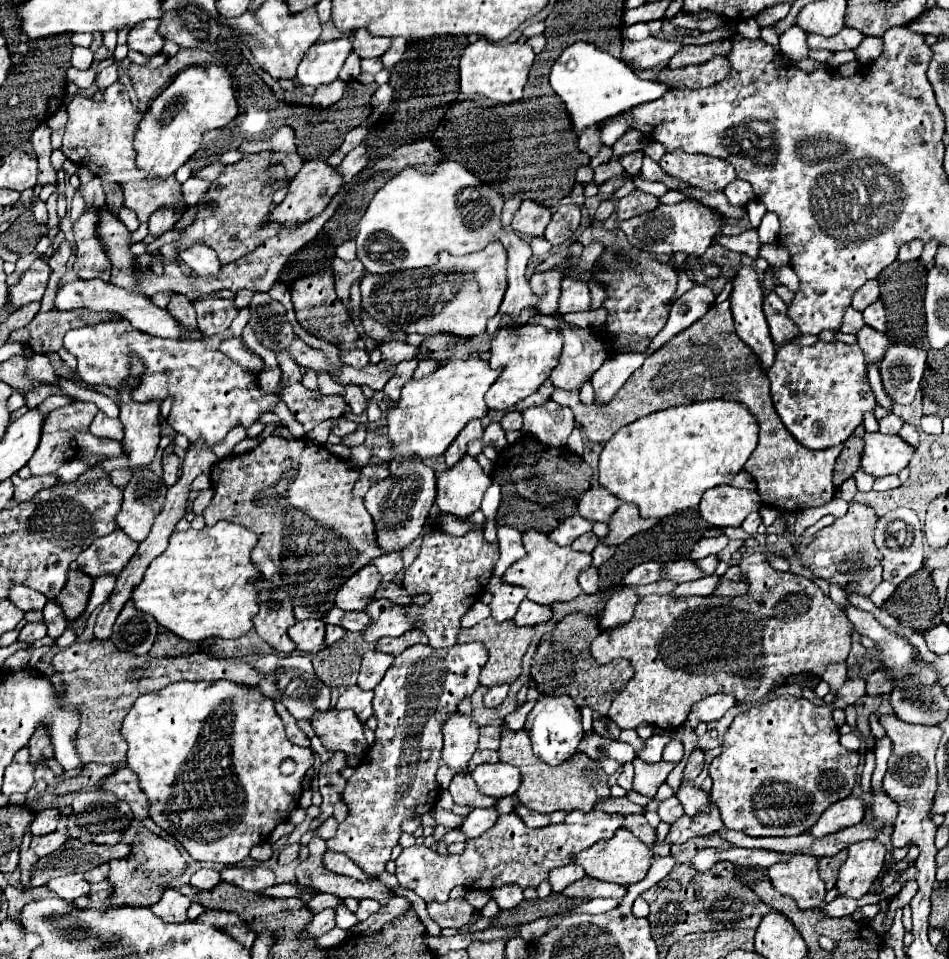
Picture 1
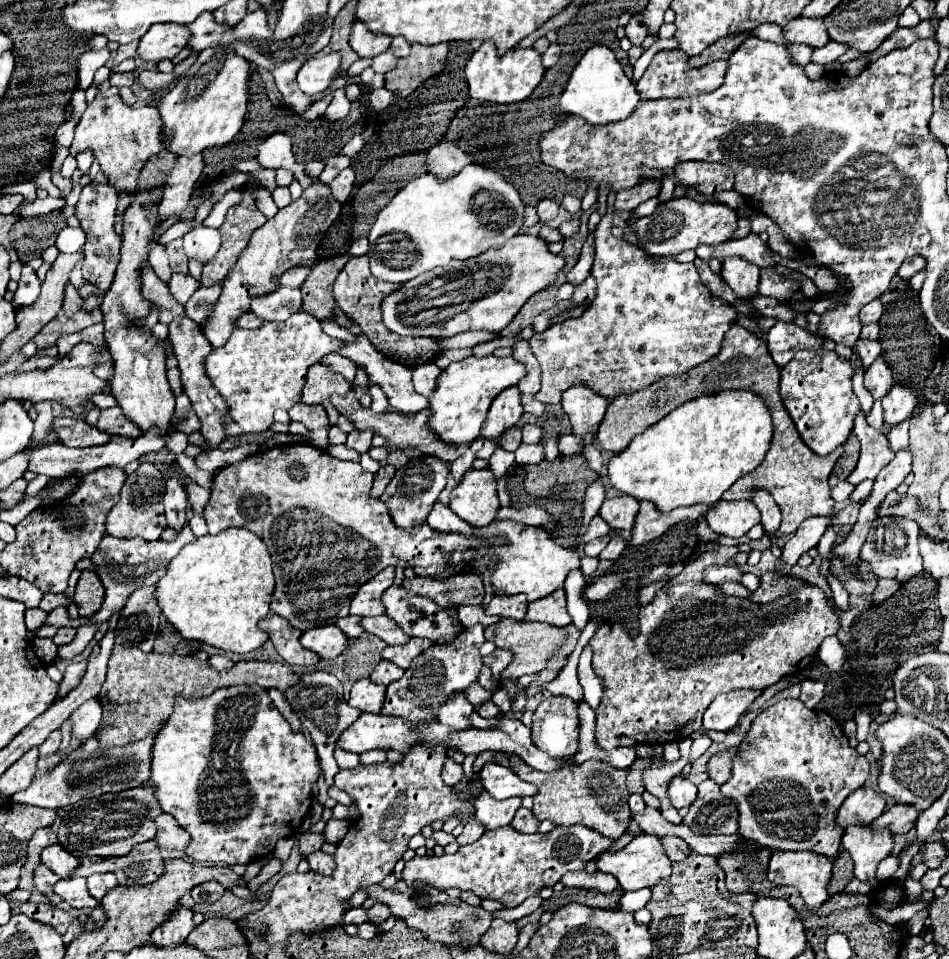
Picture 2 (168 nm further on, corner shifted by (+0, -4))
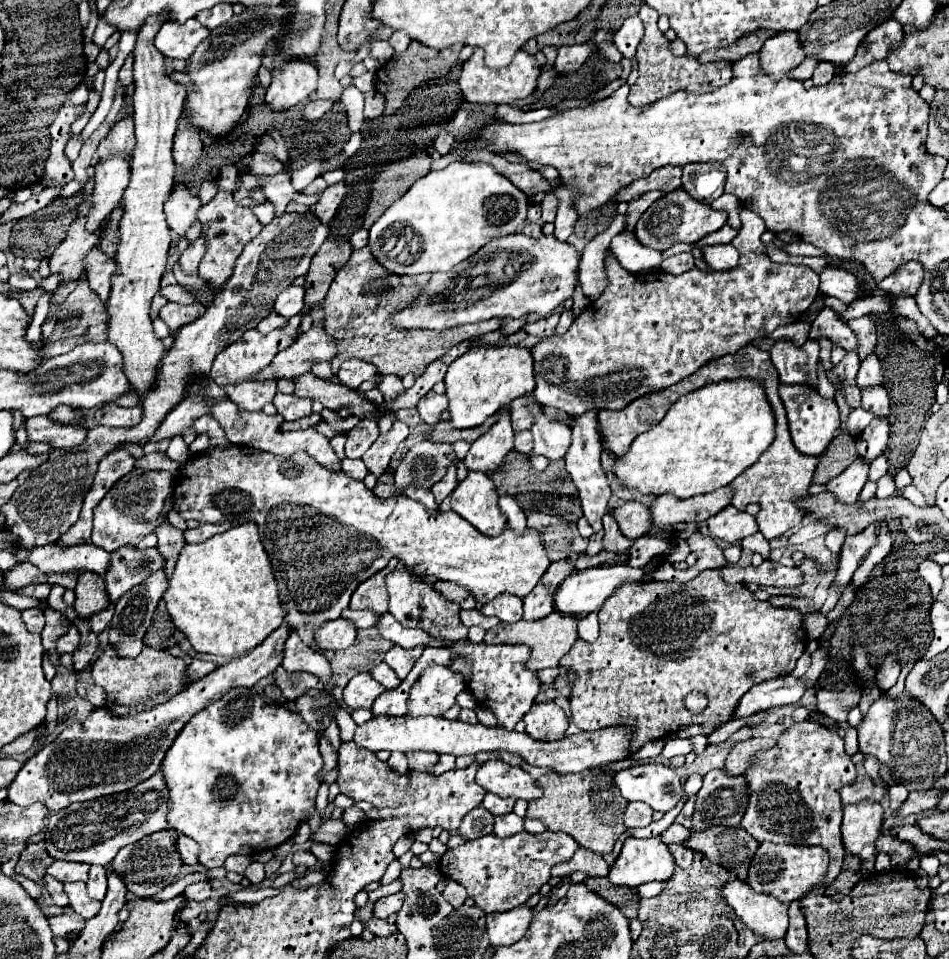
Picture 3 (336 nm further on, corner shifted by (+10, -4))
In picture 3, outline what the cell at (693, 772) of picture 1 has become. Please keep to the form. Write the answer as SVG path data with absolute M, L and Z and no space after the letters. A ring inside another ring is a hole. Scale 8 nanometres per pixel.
M746 739L736 743L736 747L732 747L732 751L726 757L724 763L724 771L726 775L740 775L744 773L746 765L750 765L750 759L754 757L756 751L772 747L776 743L776 739Z

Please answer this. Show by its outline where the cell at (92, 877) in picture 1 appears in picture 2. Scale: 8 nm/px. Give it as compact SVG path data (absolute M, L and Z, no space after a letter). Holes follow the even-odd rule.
M102 873L102 875L90 875L90 877L88 877L90 895L96 897L98 901L100 901L108 891L112 891L112 887L118 887L116 875L112 875L112 873Z

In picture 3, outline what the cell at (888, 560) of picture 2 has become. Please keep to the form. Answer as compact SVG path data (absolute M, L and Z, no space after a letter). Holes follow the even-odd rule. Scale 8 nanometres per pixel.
M874 523L870 527L866 527L864 531L860 531L858 535L850 535L844 541L842 555L840 555L840 567L838 567L838 573L834 579L836 585L842 587L852 579L852 573L858 569L860 561L864 559L864 555L868 555L868 551L874 547L876 541L878 541L878 533L876 533Z

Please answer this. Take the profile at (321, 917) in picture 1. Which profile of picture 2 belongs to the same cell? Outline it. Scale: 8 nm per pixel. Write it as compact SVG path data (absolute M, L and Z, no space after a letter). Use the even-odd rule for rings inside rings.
M364 907L350 909L350 911L344 915L344 925L348 925L348 923L356 923L356 925L360 925L360 923L366 923L366 921L370 921L370 919L368 919L368 913L366 913Z

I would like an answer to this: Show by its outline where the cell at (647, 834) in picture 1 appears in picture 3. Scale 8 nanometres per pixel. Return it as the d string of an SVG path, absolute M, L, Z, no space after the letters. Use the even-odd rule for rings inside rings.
M668 845L668 849L670 849L670 853L672 853L672 857L674 857L674 861L676 861L678 867L690 867L694 851L690 851L684 845Z

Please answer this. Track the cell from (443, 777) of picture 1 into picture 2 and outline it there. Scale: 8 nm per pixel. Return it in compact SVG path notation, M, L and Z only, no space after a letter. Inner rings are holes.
M486 791L480 793L476 801L476 819L486 825L486 829L498 829L504 825L510 825L516 809L522 805L518 797L510 797L504 801L492 799Z

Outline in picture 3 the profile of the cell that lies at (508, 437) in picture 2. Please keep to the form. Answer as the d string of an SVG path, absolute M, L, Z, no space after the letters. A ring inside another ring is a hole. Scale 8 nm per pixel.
M514 399L514 403L510 403L510 411L512 411L514 433L518 433L522 429L530 429L530 413L526 411L522 399Z

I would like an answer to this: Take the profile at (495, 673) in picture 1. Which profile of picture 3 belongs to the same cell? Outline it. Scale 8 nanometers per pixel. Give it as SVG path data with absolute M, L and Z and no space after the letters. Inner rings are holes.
M554 613L542 621L516 621L516 623L498 623L494 629L486 631L484 643L506 643L506 645L528 645L530 657L526 661L526 669L538 671L546 667L558 667L560 659L570 651L574 641L578 639L576 633L576 617Z

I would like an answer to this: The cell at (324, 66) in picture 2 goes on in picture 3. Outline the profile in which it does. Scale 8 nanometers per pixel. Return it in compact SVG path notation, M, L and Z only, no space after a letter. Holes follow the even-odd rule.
M294 59L290 65L284 65L278 75L274 73L272 83L266 89L266 103L274 111L290 109L316 91L316 81L316 67L306 59Z

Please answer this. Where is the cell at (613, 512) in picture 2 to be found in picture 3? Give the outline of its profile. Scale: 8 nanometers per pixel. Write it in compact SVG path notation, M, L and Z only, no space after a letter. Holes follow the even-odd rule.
M626 501L624 505L610 509L610 513L616 519L622 535L628 539L642 537L650 529L650 515L646 515L646 505L638 501Z

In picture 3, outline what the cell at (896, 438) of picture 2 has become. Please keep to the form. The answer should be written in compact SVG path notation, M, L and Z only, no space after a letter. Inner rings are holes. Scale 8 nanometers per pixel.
M886 455L876 457L870 463L870 481L878 481L882 477L882 473L886 473L886 471L888 471L888 459L886 459Z

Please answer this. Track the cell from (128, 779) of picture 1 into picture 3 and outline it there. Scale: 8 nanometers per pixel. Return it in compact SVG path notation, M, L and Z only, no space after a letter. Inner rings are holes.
M178 833L178 837L176 837L176 851L178 851L178 855L182 857L182 861L186 865L198 865L198 845L190 837Z

